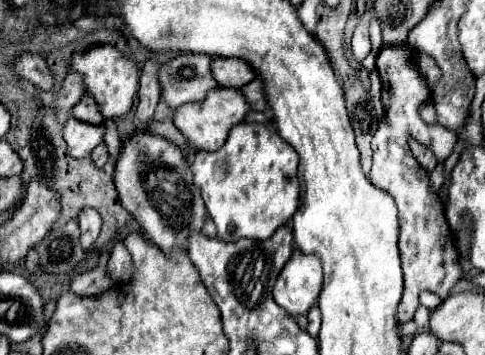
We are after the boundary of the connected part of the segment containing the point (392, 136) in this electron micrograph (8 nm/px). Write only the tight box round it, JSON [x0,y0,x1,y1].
[369,44,463,324]

